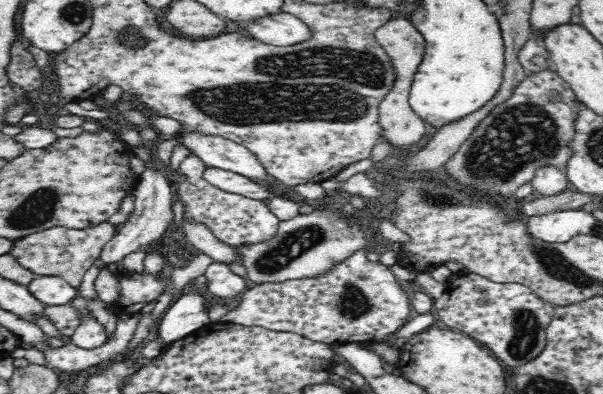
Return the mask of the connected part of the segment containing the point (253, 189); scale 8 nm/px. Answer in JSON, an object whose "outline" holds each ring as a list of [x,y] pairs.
{"outline":[[[206,167],[203,177],[220,190],[240,194],[254,200],[264,201],[274,194],[273,190],[266,184],[254,182],[241,174],[221,168]]]}

